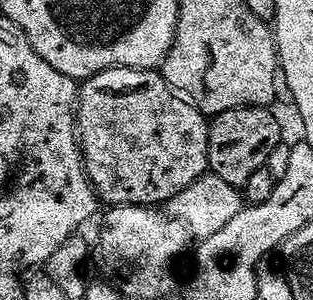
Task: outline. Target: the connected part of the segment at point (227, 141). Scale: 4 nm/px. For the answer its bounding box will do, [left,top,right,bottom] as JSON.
[207,107,282,190]

